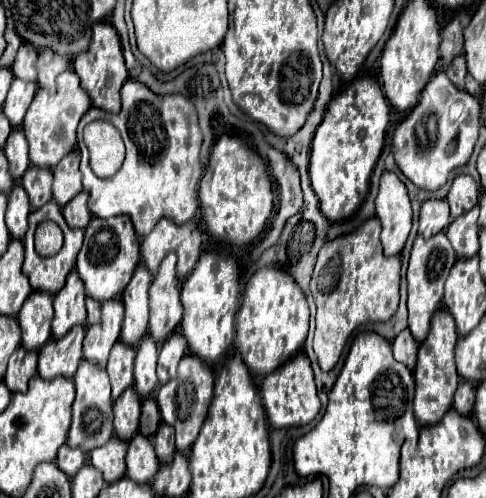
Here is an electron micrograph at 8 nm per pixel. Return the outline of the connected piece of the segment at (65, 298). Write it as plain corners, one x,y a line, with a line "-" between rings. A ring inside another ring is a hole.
76,270
68,274
68,282
54,296
54,320
52,320
52,336
62,338
72,326
86,324
86,308
84,308
84,284

